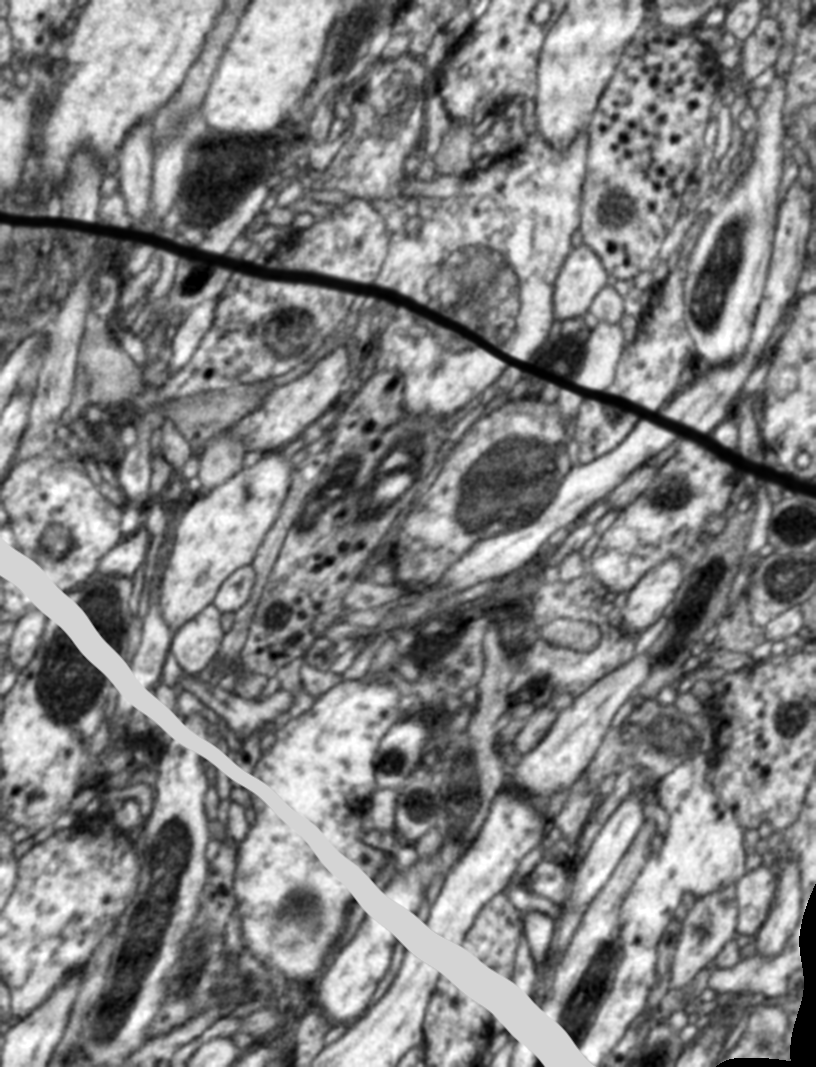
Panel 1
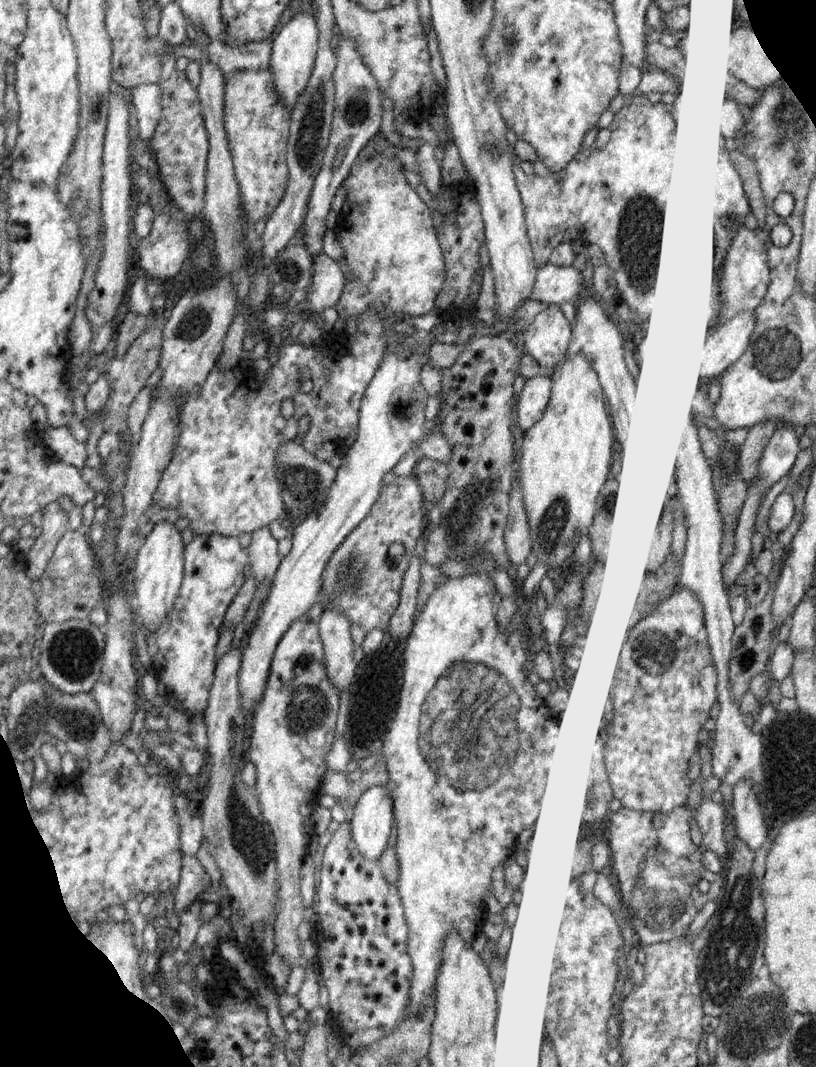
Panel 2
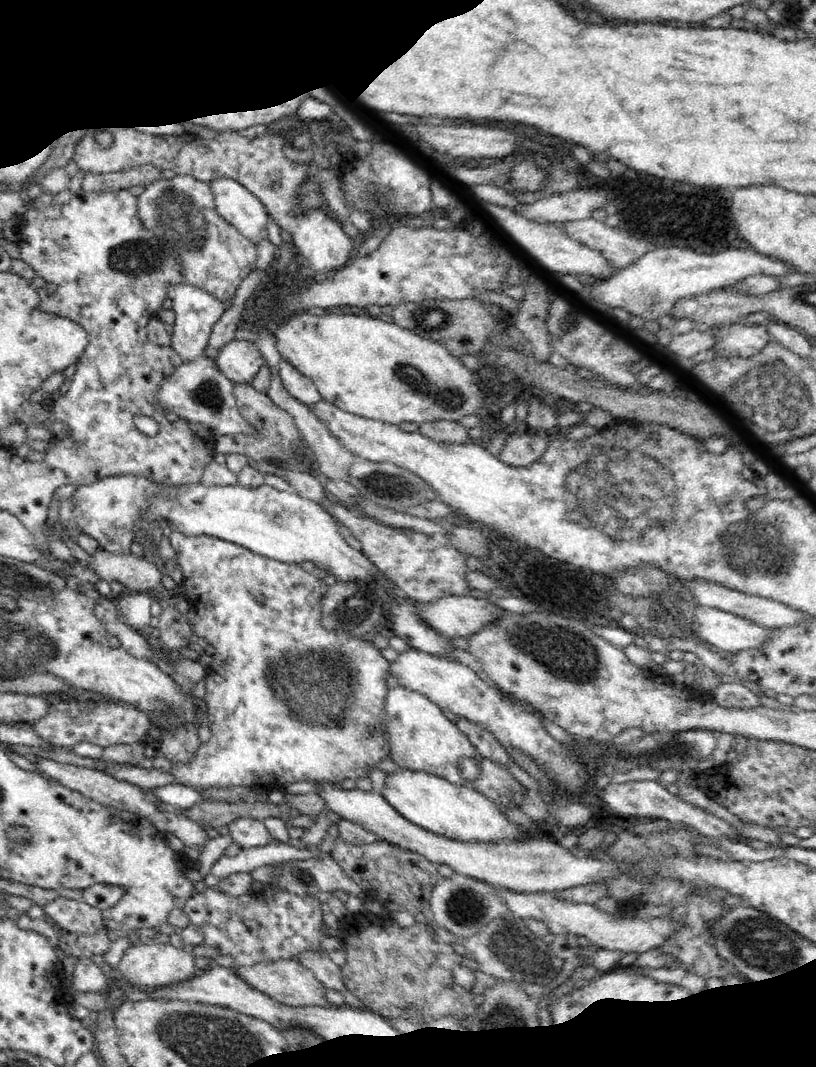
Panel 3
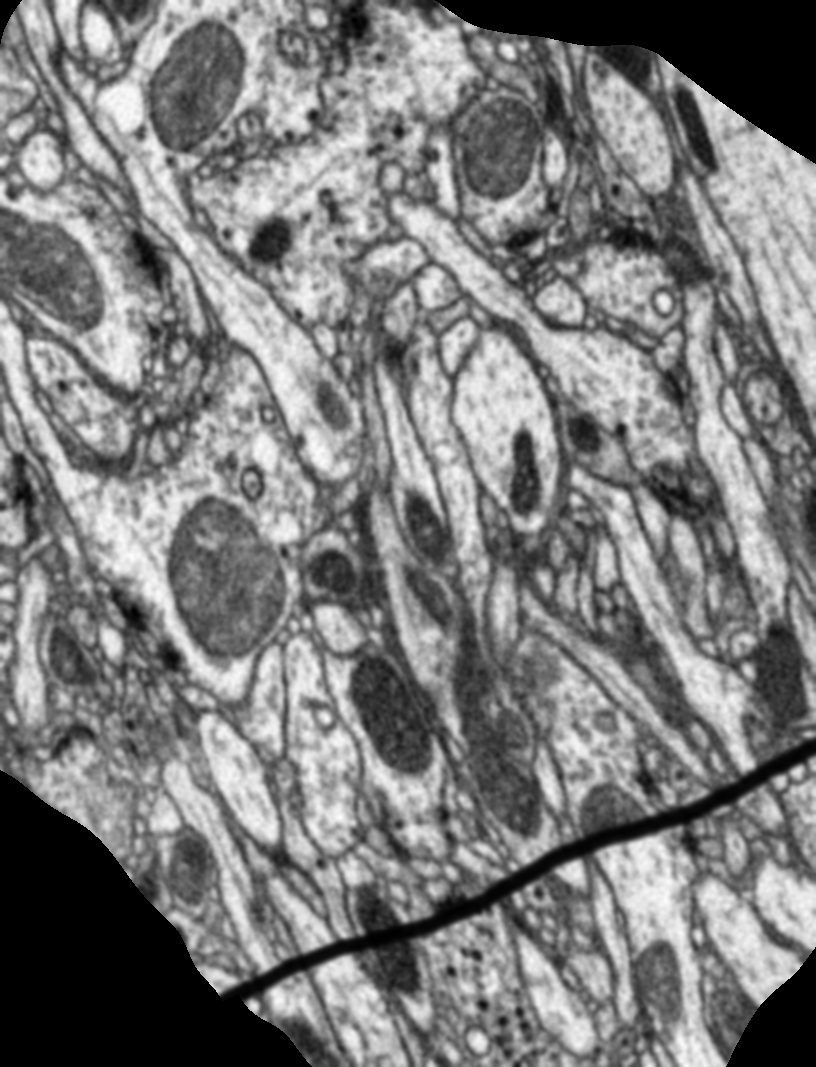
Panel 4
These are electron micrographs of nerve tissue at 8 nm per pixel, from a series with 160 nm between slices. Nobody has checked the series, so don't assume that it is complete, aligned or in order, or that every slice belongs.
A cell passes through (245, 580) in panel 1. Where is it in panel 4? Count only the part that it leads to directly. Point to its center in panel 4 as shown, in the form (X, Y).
(455, 341)

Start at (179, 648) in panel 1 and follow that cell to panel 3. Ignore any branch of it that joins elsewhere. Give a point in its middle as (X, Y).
(240, 362)

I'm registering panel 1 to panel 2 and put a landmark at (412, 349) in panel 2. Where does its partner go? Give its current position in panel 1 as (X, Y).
(315, 685)

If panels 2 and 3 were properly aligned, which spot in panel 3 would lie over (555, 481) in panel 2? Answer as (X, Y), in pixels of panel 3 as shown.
(374, 376)

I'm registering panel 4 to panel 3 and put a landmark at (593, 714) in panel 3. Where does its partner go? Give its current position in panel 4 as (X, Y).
(386, 802)

